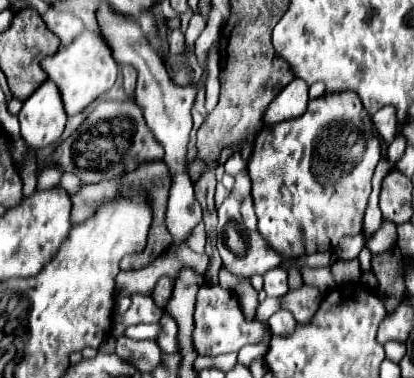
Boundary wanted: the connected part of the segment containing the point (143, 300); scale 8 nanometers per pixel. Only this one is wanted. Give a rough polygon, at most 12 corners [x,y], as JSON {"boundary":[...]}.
{"boundary":[[133,295],[131,307],[115,318],[112,335],[130,325],[157,323],[163,315],[151,295]]}

